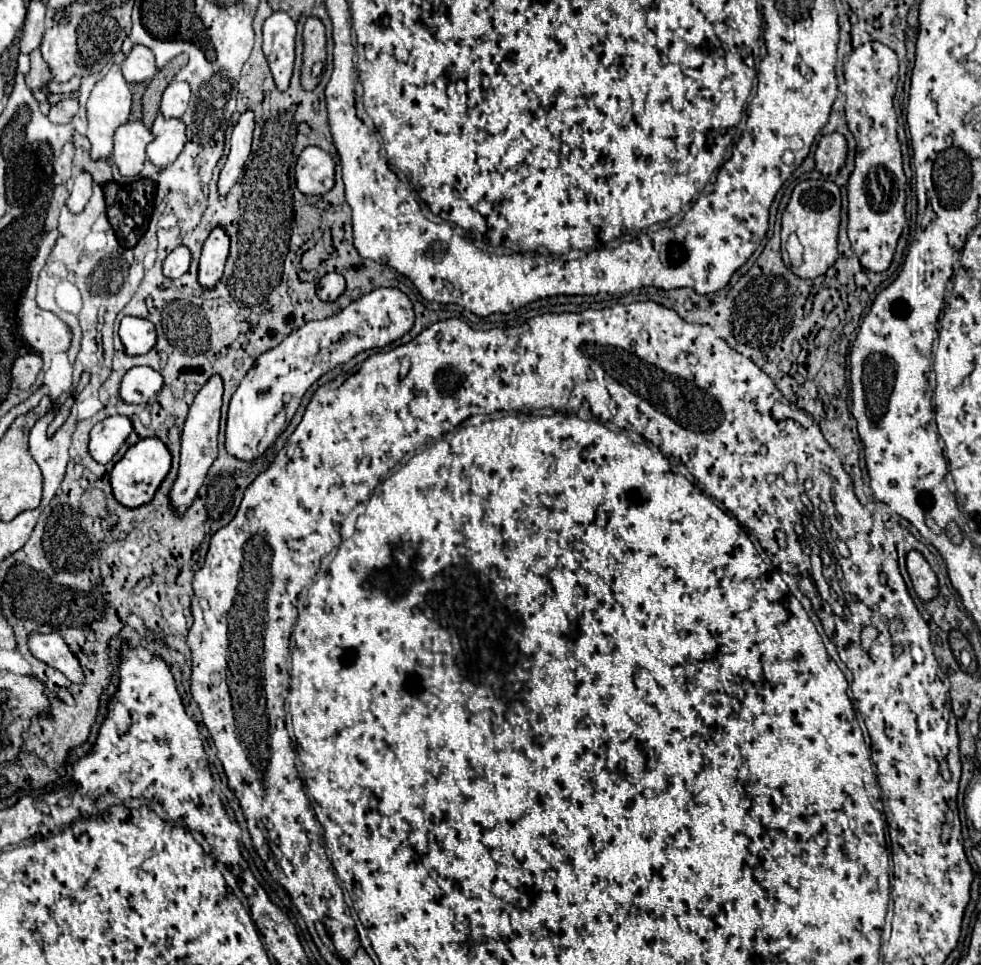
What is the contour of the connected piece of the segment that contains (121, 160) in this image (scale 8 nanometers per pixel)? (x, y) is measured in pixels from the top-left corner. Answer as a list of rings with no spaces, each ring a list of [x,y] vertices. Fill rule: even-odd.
[[[141,120],[125,122],[115,130],[113,142],[113,162],[117,164],[121,176],[133,178],[143,170],[147,162],[145,146],[151,142],[153,134],[143,126]]]

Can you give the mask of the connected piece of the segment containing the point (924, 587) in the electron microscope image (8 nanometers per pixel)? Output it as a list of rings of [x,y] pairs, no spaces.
[[[917,550],[907,554],[907,572],[921,600],[933,600],[937,596],[937,576]]]

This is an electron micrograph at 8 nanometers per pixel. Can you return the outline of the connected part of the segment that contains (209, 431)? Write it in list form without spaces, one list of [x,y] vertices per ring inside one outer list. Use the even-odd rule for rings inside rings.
[[[215,376],[199,390],[199,394],[195,396],[195,402],[189,410],[189,416],[185,420],[185,428],[183,428],[183,436],[181,436],[181,464],[179,464],[177,478],[169,490],[169,502],[177,514],[183,514],[193,504],[193,500],[197,498],[197,492],[205,480],[207,470],[211,468],[213,460],[217,458],[221,398],[223,398],[223,382],[219,376]]]

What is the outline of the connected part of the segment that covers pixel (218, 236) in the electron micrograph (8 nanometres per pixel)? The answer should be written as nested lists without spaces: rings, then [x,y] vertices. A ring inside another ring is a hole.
[[[215,228],[203,244],[197,280],[203,288],[213,288],[223,276],[223,266],[229,254],[229,238],[223,228]]]

